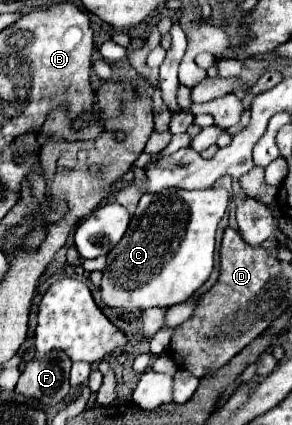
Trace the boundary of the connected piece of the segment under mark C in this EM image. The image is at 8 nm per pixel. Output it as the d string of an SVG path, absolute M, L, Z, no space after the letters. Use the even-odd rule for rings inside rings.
M168 188L160 194L144 194L132 216L132 222L116 248L108 254L108 266L102 278L102 300L112 308L148 310L148 308L170 308L188 300L212 274L214 270L214 232L228 208L228 192L224 188L208 190L178 190Z

